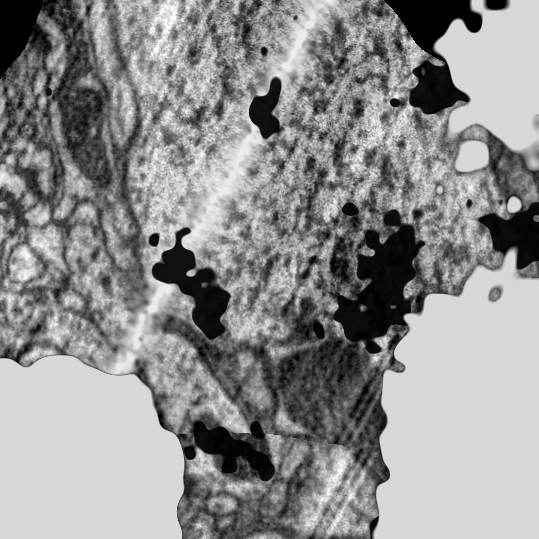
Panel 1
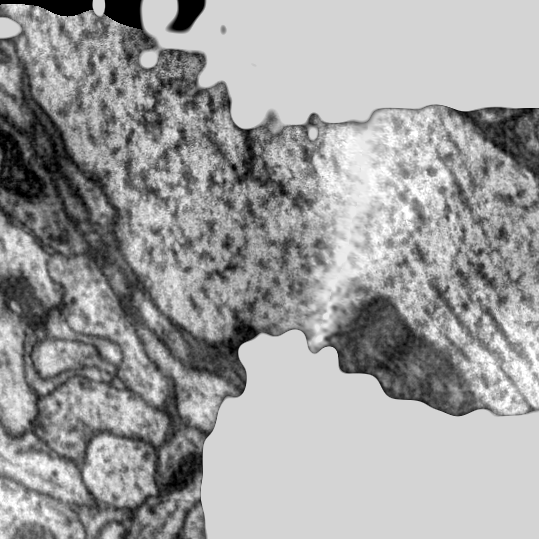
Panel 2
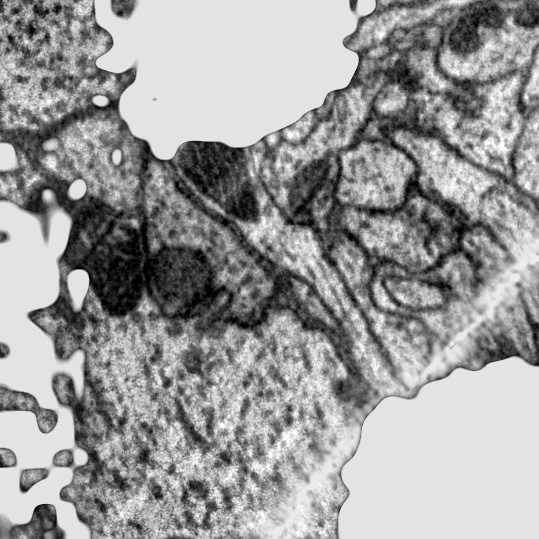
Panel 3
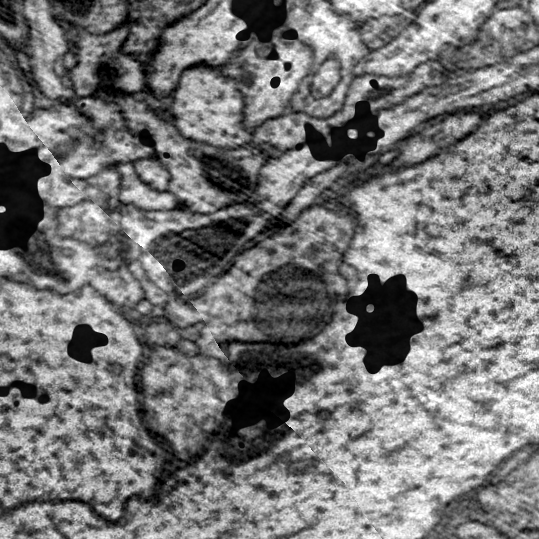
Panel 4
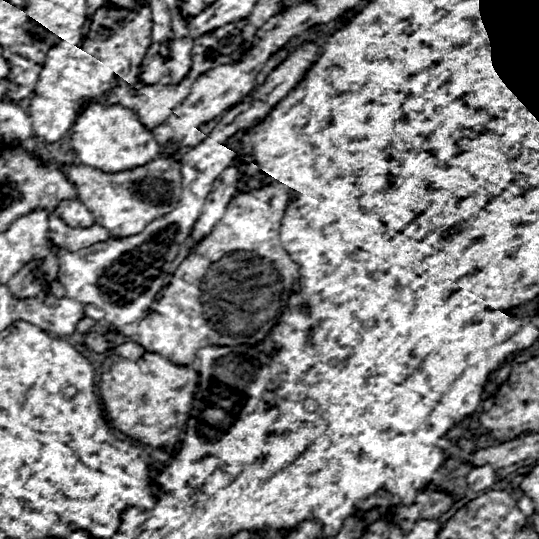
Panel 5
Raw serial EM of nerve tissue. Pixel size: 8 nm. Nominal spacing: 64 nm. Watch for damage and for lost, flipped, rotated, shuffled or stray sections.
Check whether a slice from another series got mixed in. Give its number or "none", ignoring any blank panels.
none

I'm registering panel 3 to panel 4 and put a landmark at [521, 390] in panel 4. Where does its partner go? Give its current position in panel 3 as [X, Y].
[117, 515]

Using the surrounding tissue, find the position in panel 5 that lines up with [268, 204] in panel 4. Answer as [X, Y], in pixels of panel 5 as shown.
[190, 206]

